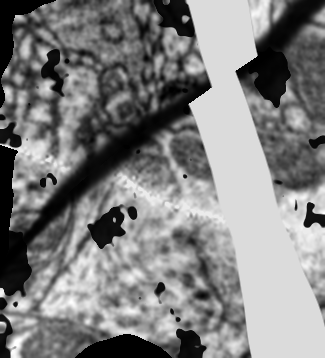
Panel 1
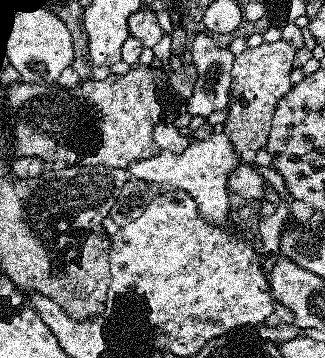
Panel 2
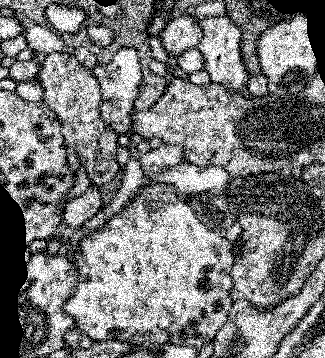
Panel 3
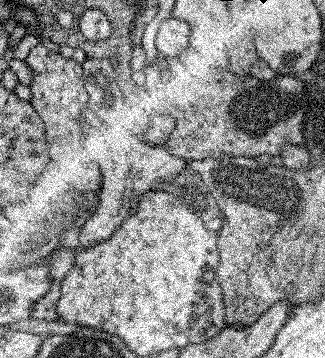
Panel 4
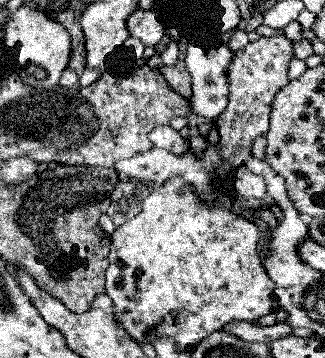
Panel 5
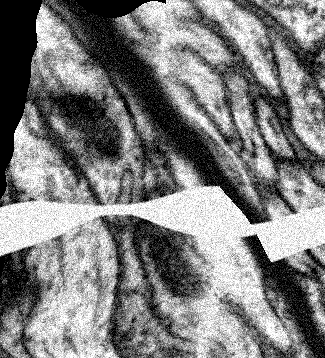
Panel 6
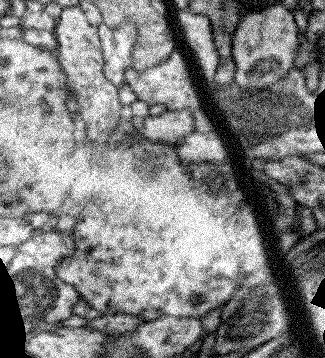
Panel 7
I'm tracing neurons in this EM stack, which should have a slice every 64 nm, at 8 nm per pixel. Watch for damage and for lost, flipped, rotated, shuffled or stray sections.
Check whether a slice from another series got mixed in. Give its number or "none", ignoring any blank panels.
6

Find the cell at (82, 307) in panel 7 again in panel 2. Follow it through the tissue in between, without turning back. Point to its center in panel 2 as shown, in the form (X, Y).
(281, 315)

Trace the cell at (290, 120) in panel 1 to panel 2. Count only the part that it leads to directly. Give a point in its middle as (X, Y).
(26, 168)

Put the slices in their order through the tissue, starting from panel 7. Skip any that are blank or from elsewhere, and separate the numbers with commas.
7, 3, 5, 2, 4, 1

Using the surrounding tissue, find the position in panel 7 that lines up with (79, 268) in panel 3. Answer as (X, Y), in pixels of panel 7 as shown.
(80, 239)

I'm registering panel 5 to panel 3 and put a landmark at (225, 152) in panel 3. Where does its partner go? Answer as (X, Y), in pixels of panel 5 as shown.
(105, 142)

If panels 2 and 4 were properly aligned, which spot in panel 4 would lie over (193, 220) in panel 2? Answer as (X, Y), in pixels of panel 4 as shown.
(137, 214)

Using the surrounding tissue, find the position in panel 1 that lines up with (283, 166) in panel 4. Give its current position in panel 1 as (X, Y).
(297, 134)

